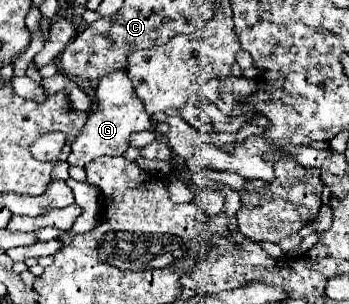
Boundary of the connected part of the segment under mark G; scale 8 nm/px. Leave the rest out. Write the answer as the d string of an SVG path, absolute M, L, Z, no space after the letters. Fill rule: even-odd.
M113 71L101 77L101 85L97 85L95 95L97 95L97 109L89 113L89 119L81 129L81 135L71 145L71 155L67 159L67 163L71 165L85 167L89 161L101 155L123 155L129 147L131 133L153 129L151 115L145 111L143 101L135 95L135 89L129 81L127 71Z

